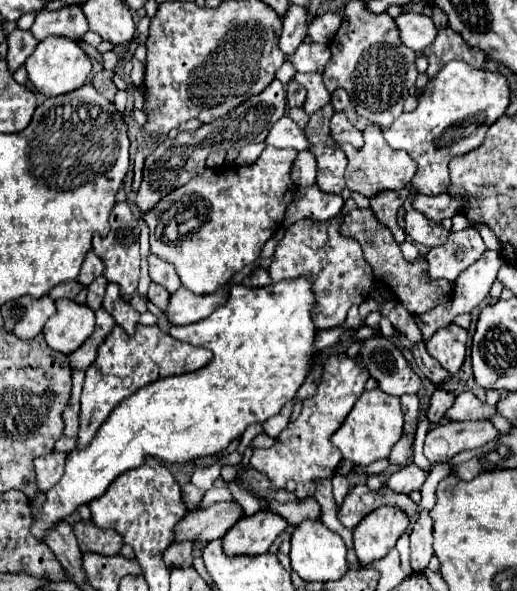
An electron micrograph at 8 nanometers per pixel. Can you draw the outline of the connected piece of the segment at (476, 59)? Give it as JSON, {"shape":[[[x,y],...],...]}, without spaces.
{"shape":[[[450,27],[438,29],[438,37],[422,53],[428,59],[428,79],[436,77],[438,71],[452,59],[462,59],[474,67],[482,67],[482,63],[486,61],[484,51],[470,47],[462,39],[462,35],[452,31]]]}

